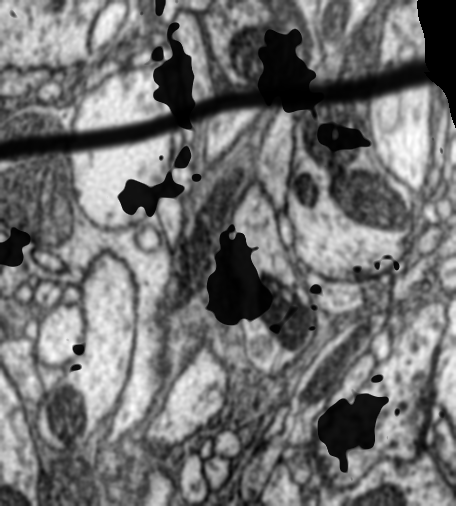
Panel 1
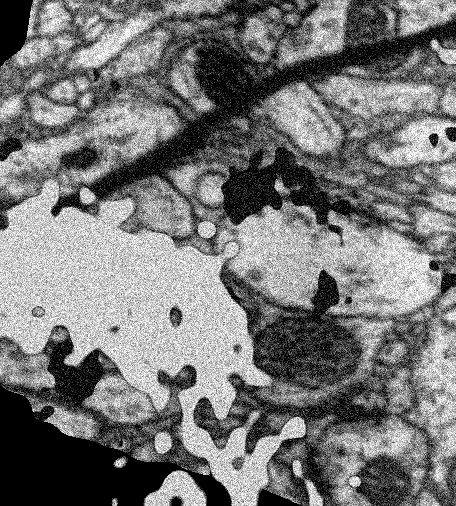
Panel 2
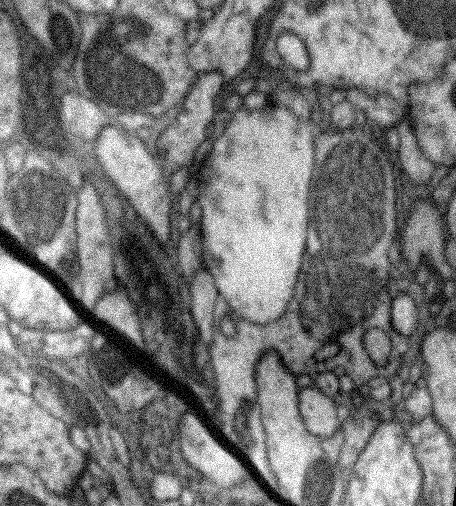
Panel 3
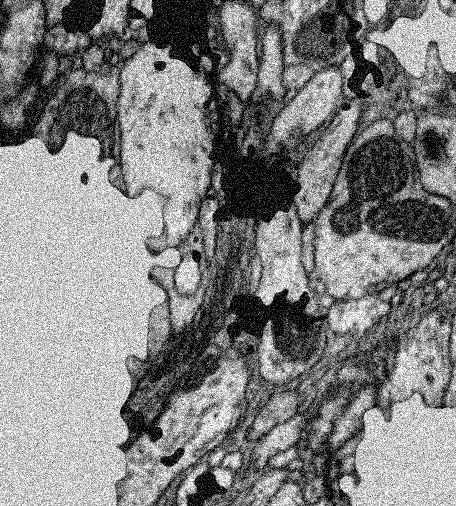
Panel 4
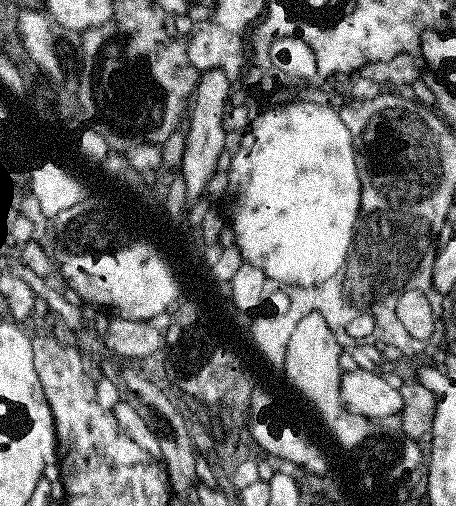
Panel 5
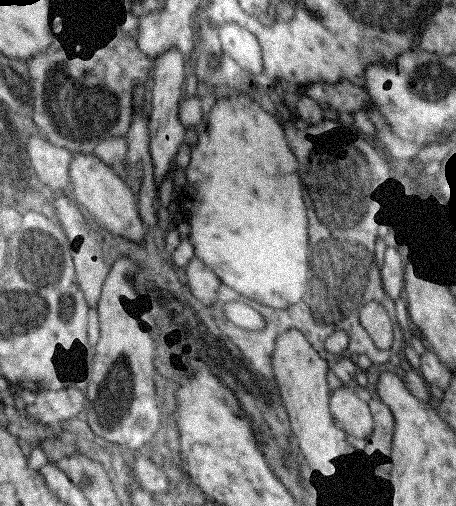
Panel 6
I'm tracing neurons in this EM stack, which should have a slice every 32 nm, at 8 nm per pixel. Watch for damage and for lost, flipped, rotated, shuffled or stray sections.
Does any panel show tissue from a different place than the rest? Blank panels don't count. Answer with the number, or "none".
none

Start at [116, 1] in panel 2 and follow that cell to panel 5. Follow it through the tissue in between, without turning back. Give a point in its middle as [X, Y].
[132, 423]

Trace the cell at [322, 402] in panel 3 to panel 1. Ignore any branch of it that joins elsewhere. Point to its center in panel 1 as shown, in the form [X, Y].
[59, 336]

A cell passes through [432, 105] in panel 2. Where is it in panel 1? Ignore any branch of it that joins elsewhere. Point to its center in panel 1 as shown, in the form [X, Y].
[273, 167]

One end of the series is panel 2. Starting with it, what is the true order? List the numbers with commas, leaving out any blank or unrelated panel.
2, 4, 6, 5, 1, 3

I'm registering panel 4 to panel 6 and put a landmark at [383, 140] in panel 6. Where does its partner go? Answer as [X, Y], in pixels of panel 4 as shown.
[32, 99]

